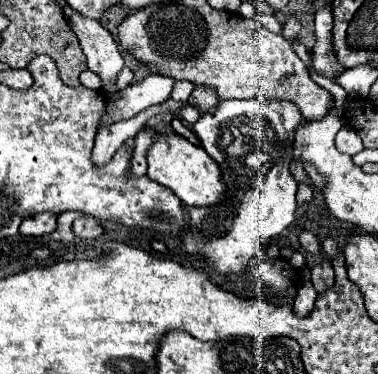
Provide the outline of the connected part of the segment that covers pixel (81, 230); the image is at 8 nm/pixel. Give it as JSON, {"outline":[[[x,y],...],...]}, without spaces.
{"outline":[[[80,218],[80,220],[74,222],[72,228],[74,228],[74,234],[78,238],[90,238],[90,240],[98,238],[104,232],[104,228],[94,218]]]}

